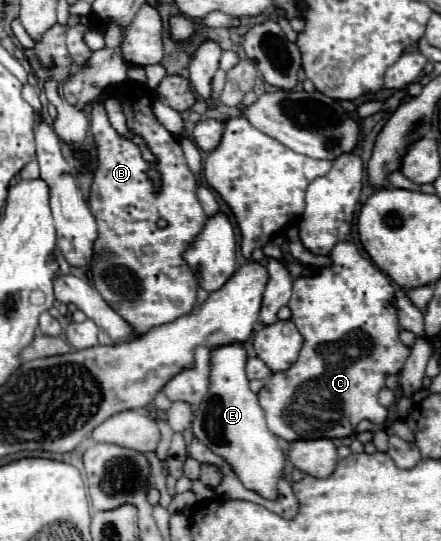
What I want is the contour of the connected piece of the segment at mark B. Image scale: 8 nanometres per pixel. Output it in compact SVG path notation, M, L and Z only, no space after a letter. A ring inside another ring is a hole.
M125 85L121 91L127 91L127 95L115 95L115 97L121 99L121 103L123 103L123 115L127 115L127 127L131 127L131 131L135 131L135 135L139 135L145 141L147 149L155 155L155 161L143 159L141 147L137 143L131 143L129 139L123 139L123 135L119 135L111 127L111 123L107 119L107 111L103 111L103 103L93 103L89 131L97 145L99 163L93 173L89 209L95 215L99 235L93 243L95 257L93 257L91 265L87 267L85 275L87 275L89 283L99 291L99 295L103 295L103 299L107 299L107 303L111 303L111 307L115 307L115 311L119 311L119 315L123 315L123 319L127 319L127 323L131 323L131 327L135 327L135 337L141 337L149 329L159 327L163 323L171 323L193 311L195 293L199 289L199 283L197 283L195 273L183 261L181 253L195 239L195 235L199 235L207 215L203 213L203 209L195 197L197 179L185 163L179 139L173 137L159 123L159 119L153 113L153 107L151 107L153 101L149 97L145 97L145 91L141 87ZM151 169L157 171L157 175L159 175L159 189L157 189L157 181L149 177ZM159 219L165 219L169 225L165 229L159 229L157 227ZM147 245L153 247L153 253L149 253L149 255L143 253L143 247L147 247Z

